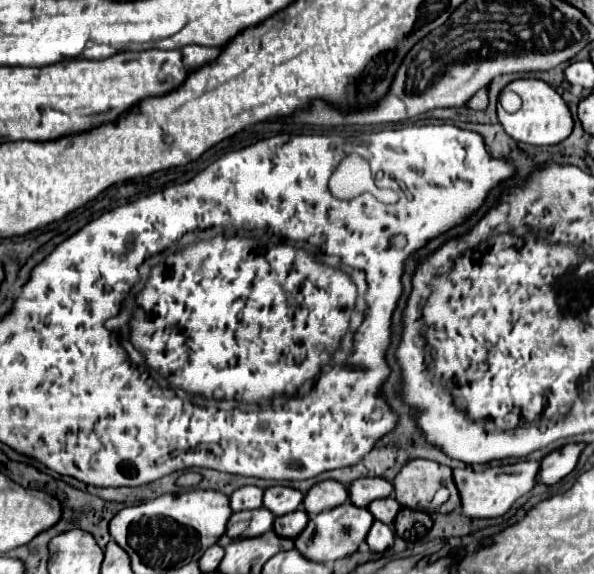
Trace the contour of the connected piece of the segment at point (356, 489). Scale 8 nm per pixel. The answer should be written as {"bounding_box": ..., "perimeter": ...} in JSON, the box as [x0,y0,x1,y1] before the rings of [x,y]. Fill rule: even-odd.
{"bounding_box":[348,478,394,508],"perimeter":[[[358,478],[348,486],[350,502],[358,508],[366,508],[372,500],[390,496],[394,486],[384,478]]]}

